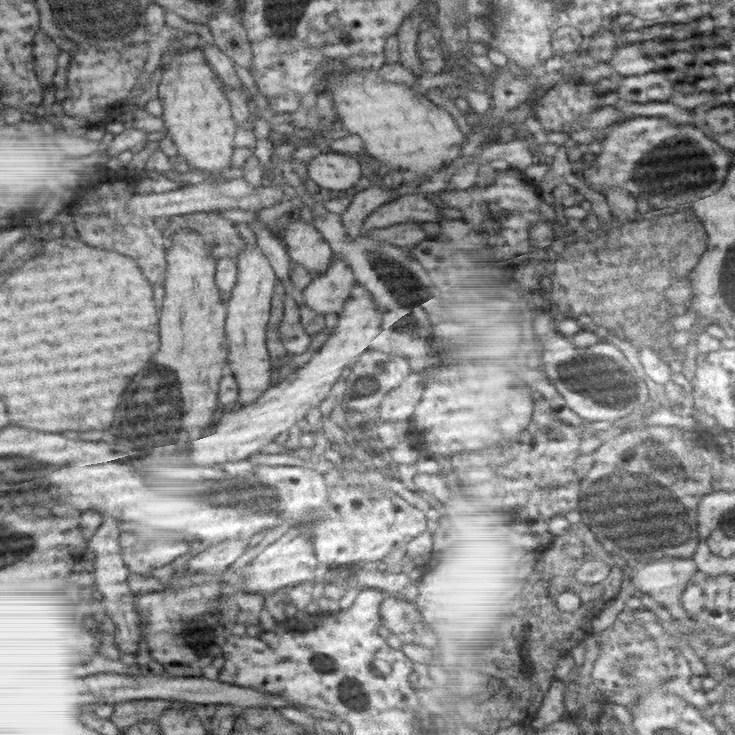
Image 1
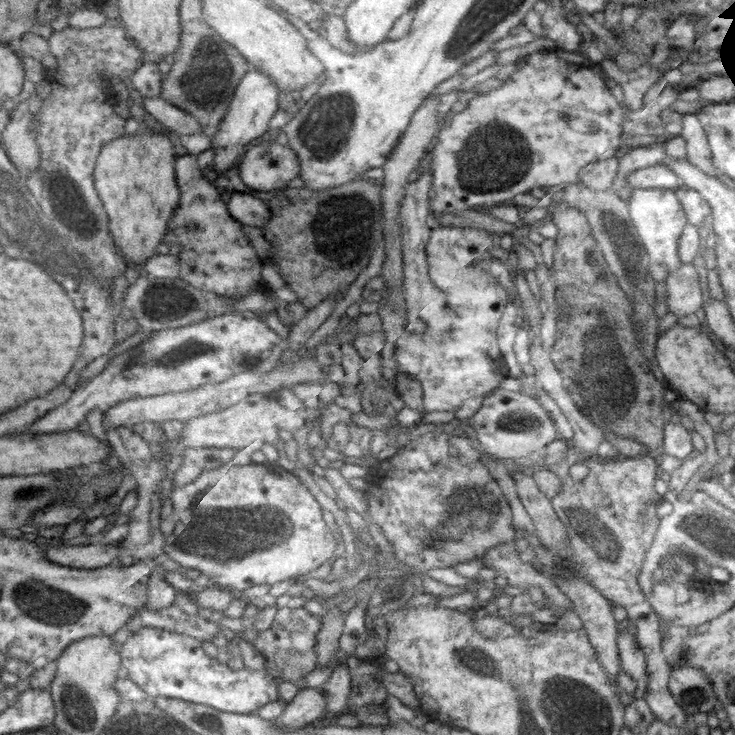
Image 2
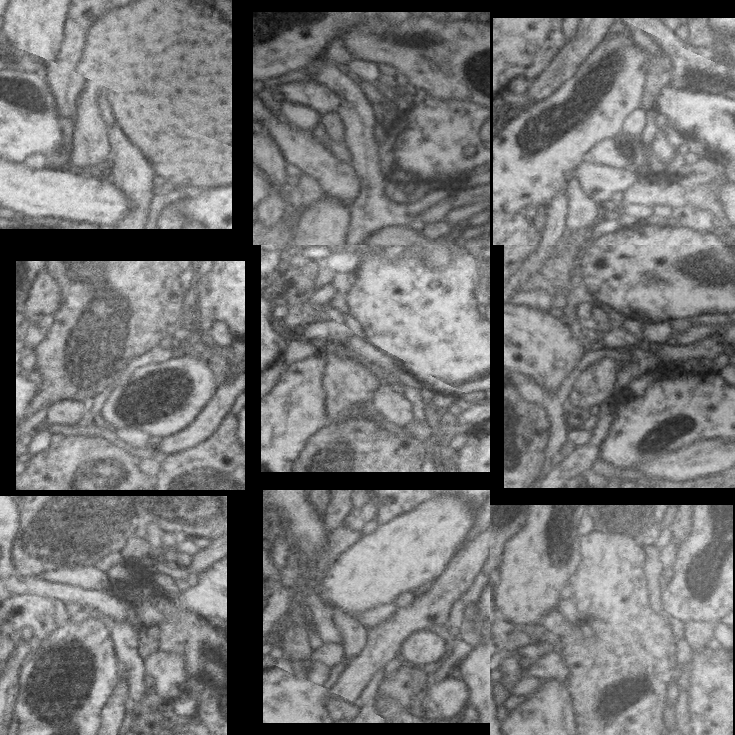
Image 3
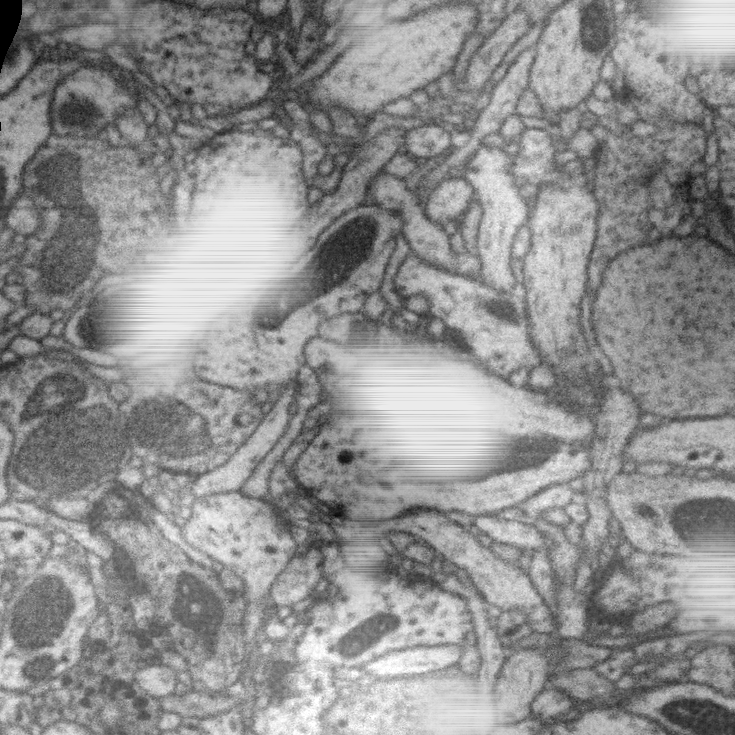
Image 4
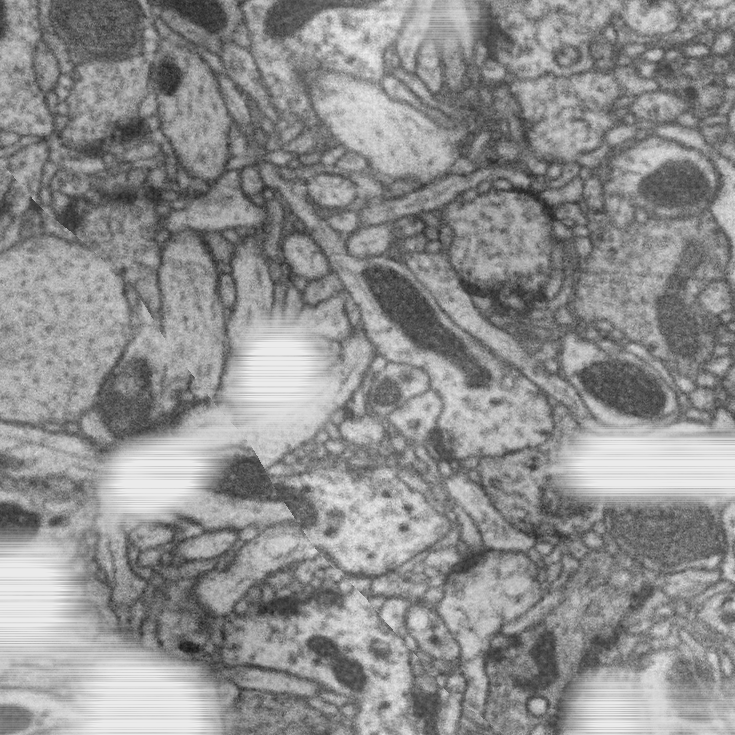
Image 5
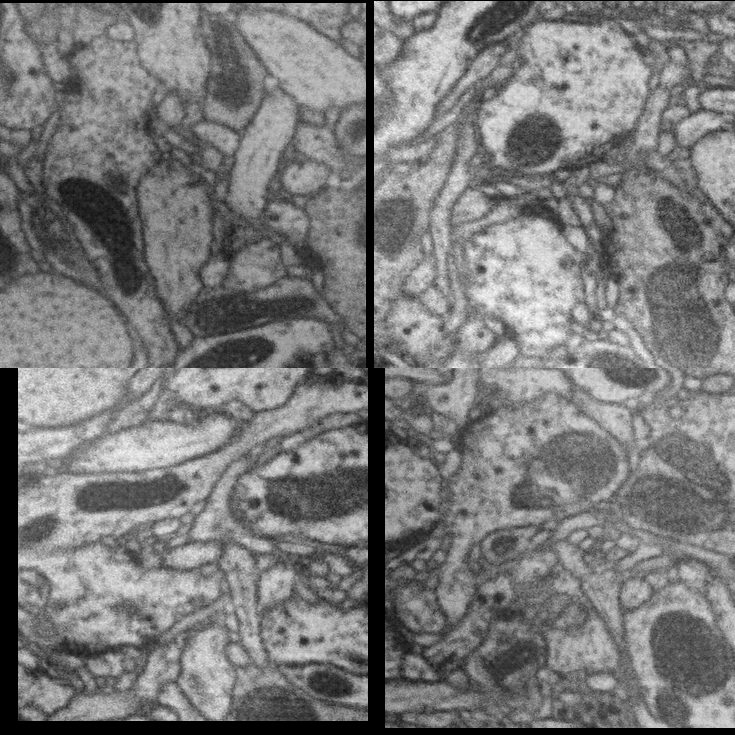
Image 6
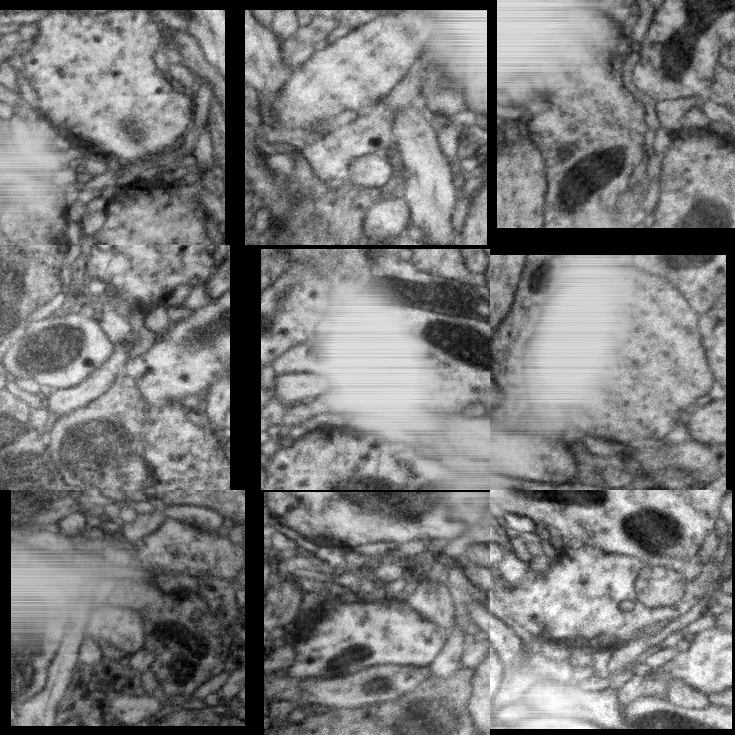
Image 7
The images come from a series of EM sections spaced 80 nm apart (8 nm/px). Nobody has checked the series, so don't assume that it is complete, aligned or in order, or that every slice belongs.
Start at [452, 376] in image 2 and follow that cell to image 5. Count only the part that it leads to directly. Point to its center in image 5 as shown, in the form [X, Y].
[500, 249]

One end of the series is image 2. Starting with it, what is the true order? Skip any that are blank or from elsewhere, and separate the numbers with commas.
2, 6, 7, 3, 4, 5, 1

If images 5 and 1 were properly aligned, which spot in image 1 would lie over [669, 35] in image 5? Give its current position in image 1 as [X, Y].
[669, 17]

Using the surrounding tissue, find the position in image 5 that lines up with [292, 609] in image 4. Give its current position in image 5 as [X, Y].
[434, 666]

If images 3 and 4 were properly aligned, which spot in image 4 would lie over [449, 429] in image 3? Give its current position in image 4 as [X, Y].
[181, 142]

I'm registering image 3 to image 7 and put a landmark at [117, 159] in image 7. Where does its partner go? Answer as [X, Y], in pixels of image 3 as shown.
[467, 404]

